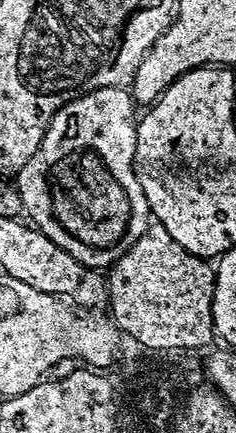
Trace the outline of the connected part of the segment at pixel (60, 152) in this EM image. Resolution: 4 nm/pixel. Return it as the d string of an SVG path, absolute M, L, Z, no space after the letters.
M94 88L92 92L87 92L84 96L70 100L65 106L61 106L61 110L57 110L57 114L53 114L53 118L47 124L45 134L41 138L41 146L37 150L37 154L33 154L33 158L29 158L29 162L25 162L25 166L17 173L23 212L26 215L31 215L29 217L30 223L47 235L50 240L57 242L57 246L61 246L61 250L65 250L76 262L92 270L110 269L115 261L123 257L129 246L133 246L133 242L137 242L137 238L141 238L141 234L145 234L148 224L152 223L153 220L151 207L141 190L141 182L135 173L136 123L137 105L127 88Z

